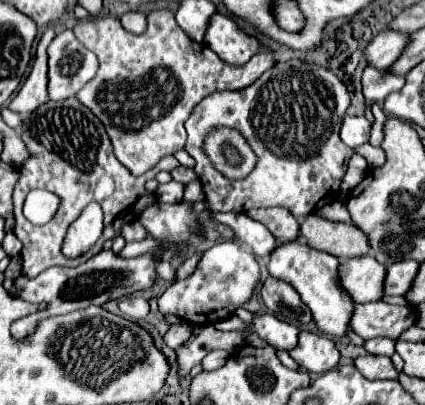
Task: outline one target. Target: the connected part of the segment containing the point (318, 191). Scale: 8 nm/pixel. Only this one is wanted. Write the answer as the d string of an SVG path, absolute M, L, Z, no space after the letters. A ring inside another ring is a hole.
M288 60L288 62L276 62L268 72L264 72L256 84L240 90L240 92L216 92L212 96L206 96L192 112L192 116L186 120L184 126L188 132L188 140L184 149L195 160L194 172L198 174L202 182L204 202L210 206L212 212L248 212L252 208L270 208L270 206L284 206L292 212L294 218L304 218L306 214L316 212L322 204L328 204L330 196L332 200L338 198L340 192L340 178L346 172L348 160L354 154L352 148L342 144L338 132L342 126L342 118L350 106L348 90L344 82L332 74L330 70L308 64L302 60ZM216 126L230 126L244 134L248 144L258 156L258 164L246 180L230 182L224 180L214 168L207 156L202 152L202 138L208 130Z

